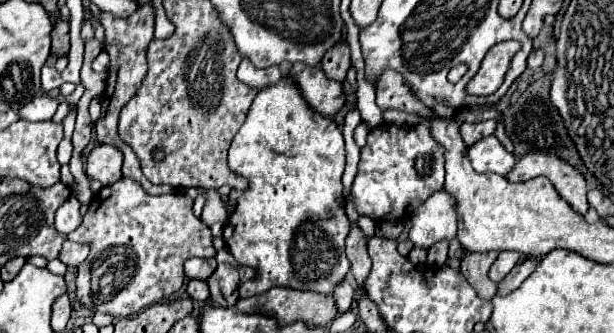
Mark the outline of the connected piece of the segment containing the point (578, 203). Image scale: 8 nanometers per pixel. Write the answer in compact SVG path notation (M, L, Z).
M527 153L521 157L515 167L509 171L507 179L509 181L527 181L533 177L547 177L557 193L581 215L587 213L589 203L587 203L587 185L585 177L571 167L567 161L559 159L557 155L551 153Z

